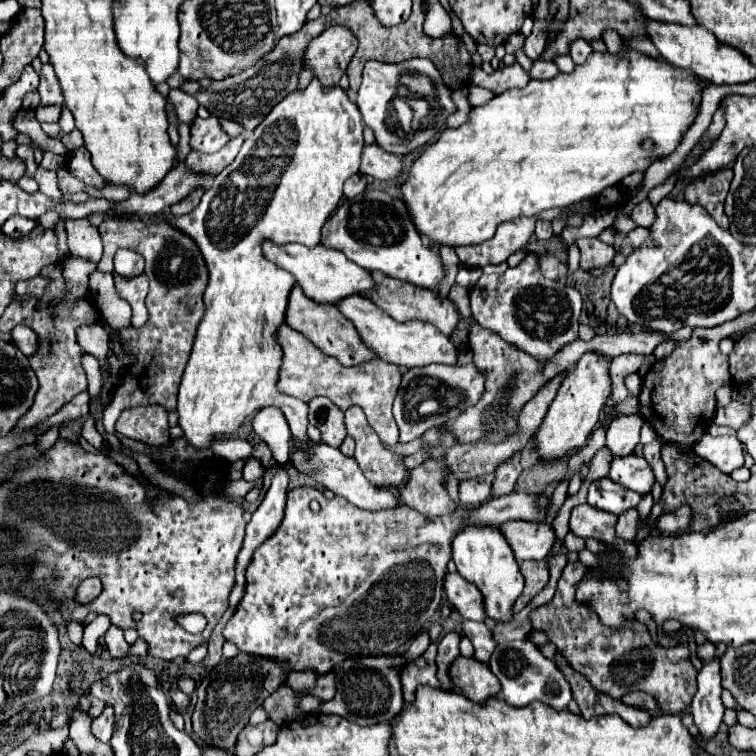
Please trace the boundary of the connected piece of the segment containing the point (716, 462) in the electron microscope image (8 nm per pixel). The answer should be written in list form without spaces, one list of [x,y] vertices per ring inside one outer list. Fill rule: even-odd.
[[[706,433],[698,443],[692,445],[692,451],[700,455],[702,459],[710,461],[714,467],[718,467],[724,473],[734,471],[736,467],[744,465],[742,457],[742,445],[736,437],[712,437]]]

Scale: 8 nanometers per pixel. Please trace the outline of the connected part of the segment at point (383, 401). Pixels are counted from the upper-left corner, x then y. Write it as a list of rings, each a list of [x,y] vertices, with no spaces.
[[[286,323],[280,325],[280,329],[276,331],[276,341],[280,343],[282,353],[284,353],[282,365],[278,371],[278,389],[284,395],[298,397],[306,403],[312,397],[324,395],[324,397],[330,397],[330,401],[336,403],[342,411],[346,411],[352,405],[360,405],[364,409],[372,429],[378,433],[378,437],[388,445],[398,443],[398,427],[392,417],[392,401],[396,397],[402,375],[394,363],[374,357],[362,365],[344,367],[338,359],[324,355],[304,335],[290,329]]]

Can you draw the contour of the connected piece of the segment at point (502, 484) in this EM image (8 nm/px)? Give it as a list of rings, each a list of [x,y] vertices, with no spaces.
[[[518,451],[510,461],[504,461],[496,467],[494,481],[492,481],[492,497],[514,493],[520,473],[522,473],[522,465],[520,465],[520,451]]]

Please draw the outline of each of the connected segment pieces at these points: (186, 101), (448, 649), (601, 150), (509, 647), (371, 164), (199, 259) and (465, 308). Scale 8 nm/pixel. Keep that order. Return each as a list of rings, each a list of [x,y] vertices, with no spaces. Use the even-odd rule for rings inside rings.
[[[170,89],[170,95],[168,95],[168,97],[170,97],[170,101],[174,103],[180,121],[190,123],[190,121],[196,117],[198,101],[196,101],[192,95],[188,95],[188,93],[180,91],[180,89]]]
[[[450,631],[442,637],[442,641],[438,643],[438,657],[436,657],[436,665],[438,665],[438,679],[442,683],[442,689],[450,689],[450,679],[448,679],[448,667],[450,663],[460,655],[460,635],[456,631]]]
[[[624,47],[618,57],[614,57],[610,53],[604,53],[604,55],[594,53],[588,57],[588,61],[584,65],[578,65],[574,73],[558,73],[554,79],[548,79],[548,81],[532,79],[522,89],[508,89],[508,91],[496,95],[494,99],[490,99],[486,105],[472,107],[468,121],[464,125],[460,125],[458,129],[444,129],[440,133],[438,141],[428,145],[414,159],[410,173],[406,175],[406,181],[400,185],[402,201],[406,203],[410,219],[414,223],[414,227],[418,229],[418,233],[422,237],[428,237],[432,241],[432,245],[436,245],[436,247],[448,245],[454,249],[454,247],[464,247],[464,245],[472,245],[472,243],[484,243],[494,237],[496,227],[504,221],[512,221],[518,217],[534,217],[534,215],[538,215],[546,209],[554,209],[554,207],[560,207],[560,209],[568,207],[580,199],[596,197],[604,187],[620,183],[626,175],[630,175],[634,171],[646,171],[654,159],[670,155],[678,147],[684,133],[694,123],[694,117],[698,113],[698,105],[700,105],[700,85],[698,85],[698,77],[694,73],[684,71],[684,69],[676,69],[670,63],[656,61],[656,59],[652,59],[644,53],[638,53],[634,49],[628,49],[628,47]],[[644,139],[652,139],[656,143],[656,151],[644,151],[642,147],[638,147],[640,141],[644,141]]]
[[[530,639],[498,643],[488,667],[502,683],[502,699],[512,707],[526,707],[534,701],[542,701],[556,711],[564,711],[572,701],[572,689],[566,683],[562,671],[556,667],[554,661],[546,659]]]
[[[366,145],[362,151],[360,173],[372,175],[376,179],[392,179],[400,173],[402,159],[394,153],[384,151],[380,145]]]
[[[138,219],[104,221],[100,225],[100,235],[104,241],[104,255],[98,263],[98,271],[112,273],[114,253],[118,249],[132,249],[144,257],[144,275],[150,281],[150,291],[146,297],[148,323],[140,329],[126,327],[124,331],[118,331],[126,355],[134,355],[136,361],[126,369],[122,383],[118,383],[114,389],[110,405],[104,409],[104,429],[108,433],[114,433],[114,423],[126,407],[158,403],[166,405],[170,413],[176,411],[180,379],[192,351],[196,327],[204,317],[202,297],[204,287],[208,287],[208,269],[204,257],[200,255],[200,249],[196,247],[196,241],[184,235],[184,231],[174,229],[168,221],[160,221],[156,227]]]
[[[454,285],[448,293],[448,299],[454,303],[454,307],[458,309],[460,317],[462,319],[472,319],[472,313],[470,313],[470,301],[468,301],[468,289],[466,287],[460,287],[460,285]]]

